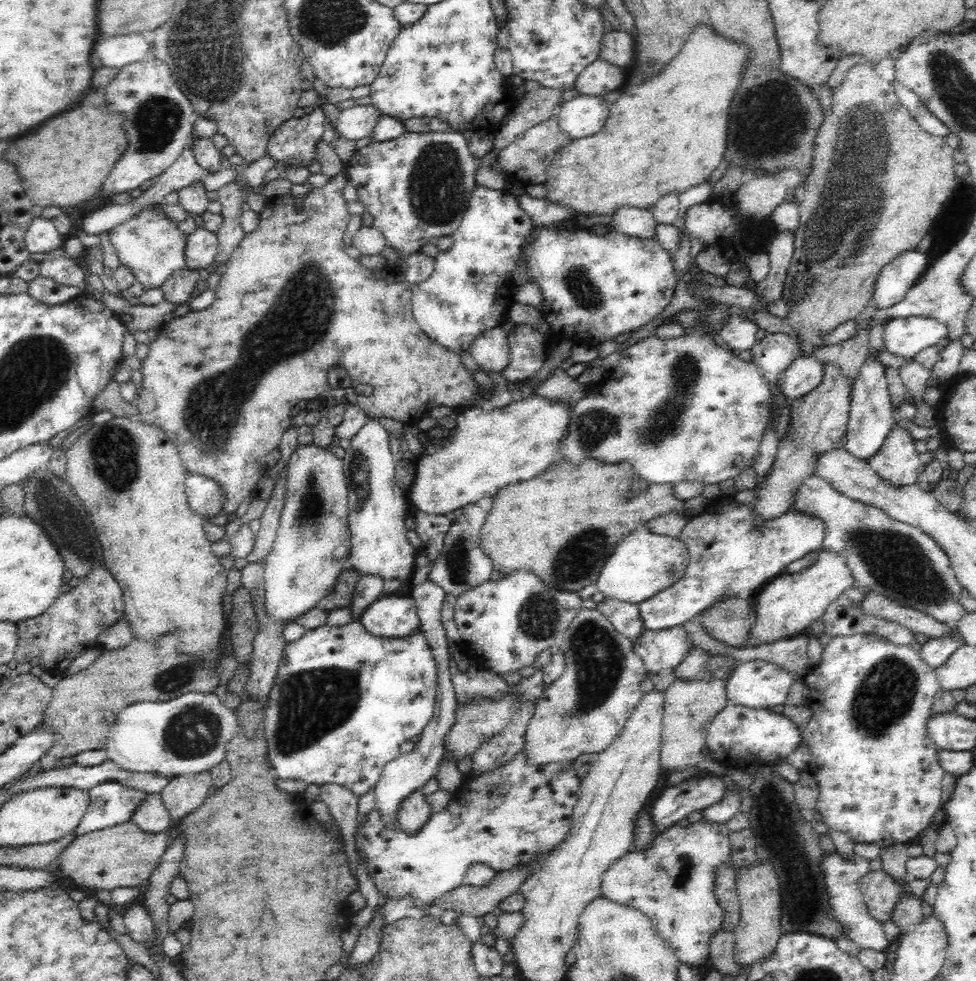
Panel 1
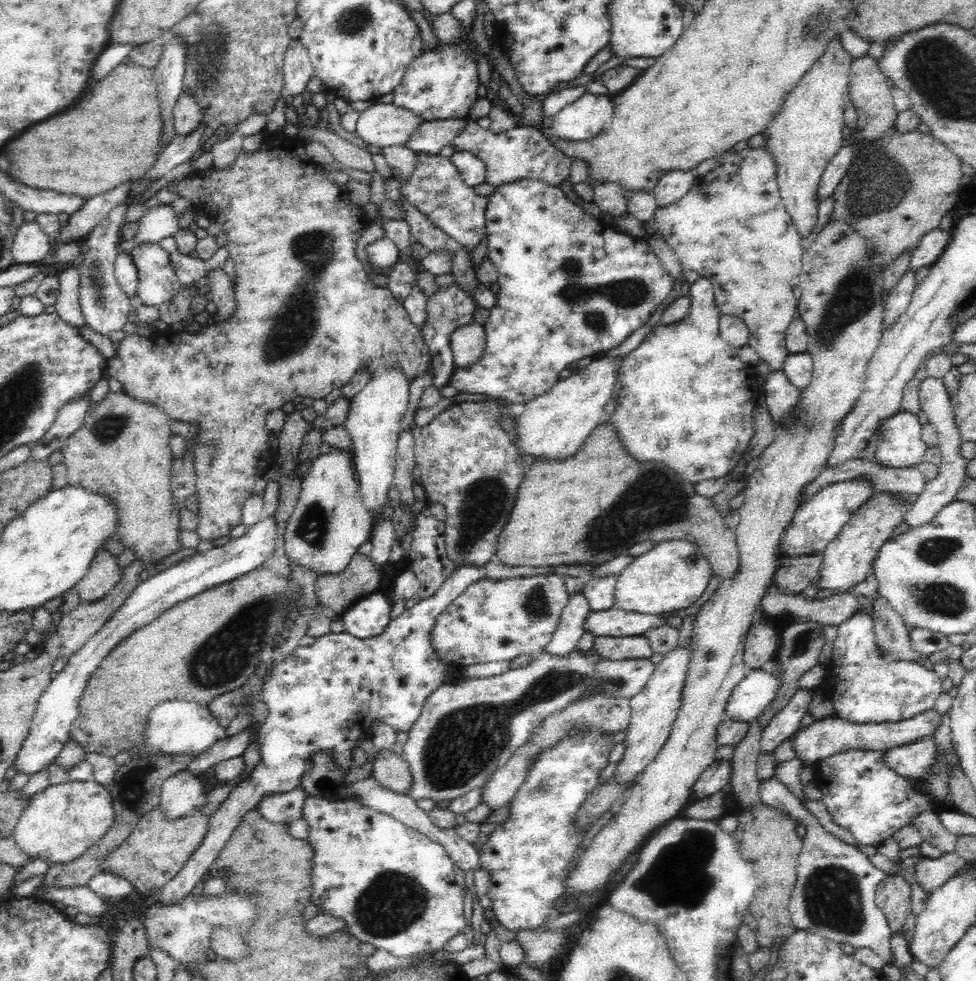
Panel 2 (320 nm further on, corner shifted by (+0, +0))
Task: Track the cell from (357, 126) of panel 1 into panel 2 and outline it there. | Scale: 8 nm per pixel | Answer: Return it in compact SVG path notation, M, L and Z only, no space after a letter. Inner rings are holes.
M380 99L360 112L356 126L358 137L372 146L404 146L404 142L424 123L410 110Z

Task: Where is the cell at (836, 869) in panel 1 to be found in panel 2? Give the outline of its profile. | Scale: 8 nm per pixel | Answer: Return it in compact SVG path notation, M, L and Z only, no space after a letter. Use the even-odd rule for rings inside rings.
M776 777L760 781L759 795L762 803L788 813L797 824L806 825L807 833L796 868L797 880L788 905L792 926L839 944L848 942L855 949L870 948L882 957L884 964L889 964L894 957L889 941L893 932L875 901L877 886L887 874L874 867L866 854L856 847L828 833L799 797L794 796Z

